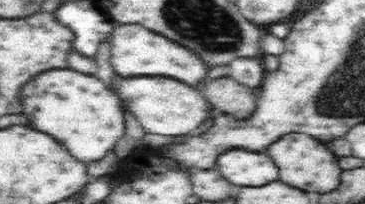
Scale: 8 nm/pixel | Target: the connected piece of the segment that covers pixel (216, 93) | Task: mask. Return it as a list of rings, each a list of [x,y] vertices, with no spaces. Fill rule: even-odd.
[[[219,77],[205,85],[203,95],[219,111],[235,117],[249,116],[255,109],[256,89],[247,87],[232,77]]]

